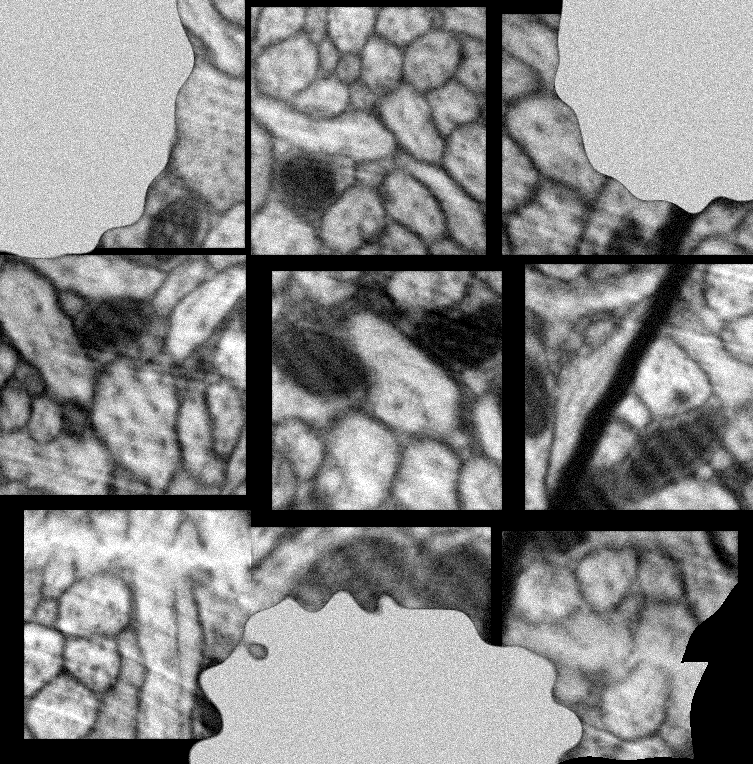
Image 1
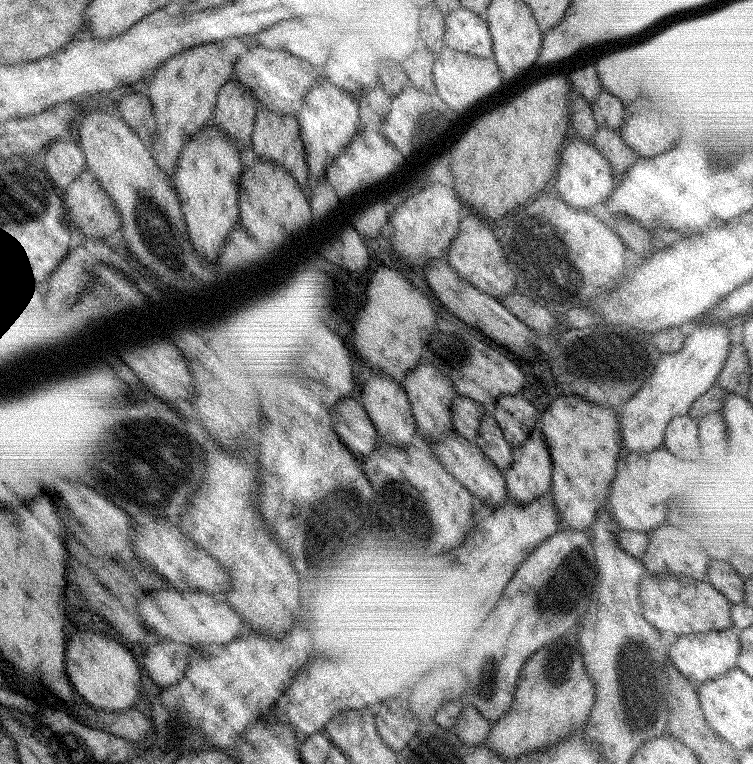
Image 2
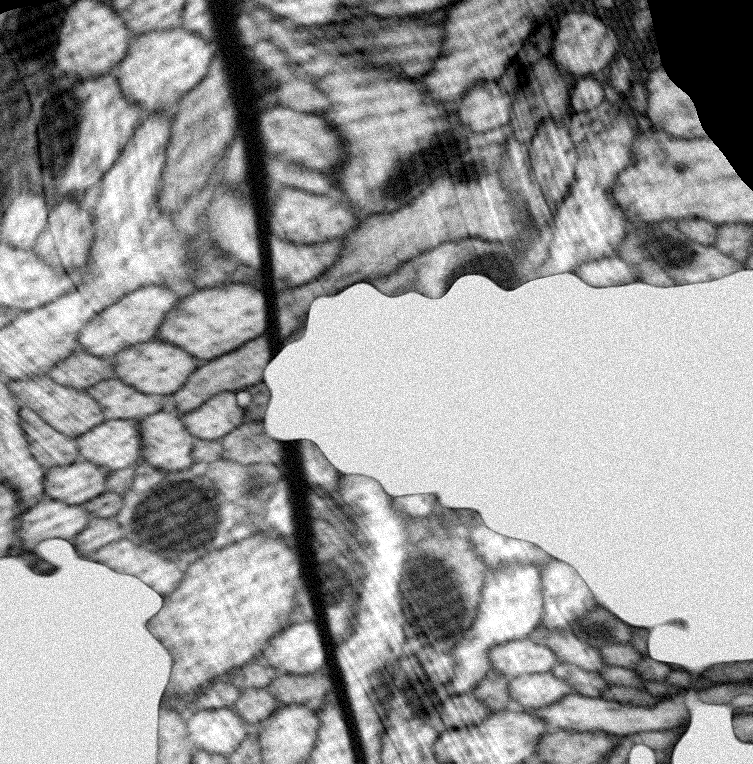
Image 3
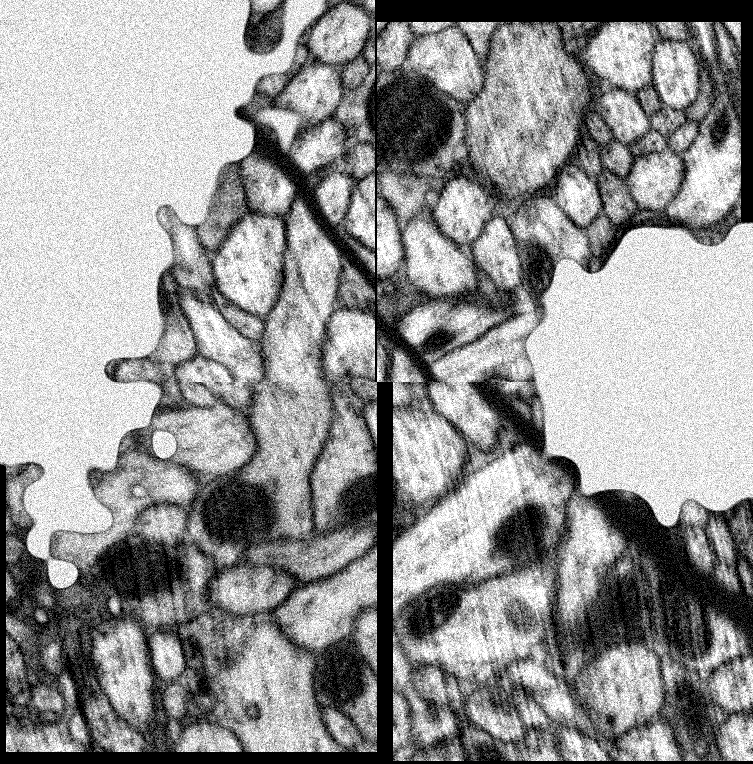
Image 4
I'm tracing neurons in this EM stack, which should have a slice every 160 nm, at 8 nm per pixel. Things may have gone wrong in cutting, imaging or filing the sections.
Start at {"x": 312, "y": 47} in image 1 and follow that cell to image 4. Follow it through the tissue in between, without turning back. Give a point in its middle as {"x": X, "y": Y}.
{"x": 446, "y": 58}

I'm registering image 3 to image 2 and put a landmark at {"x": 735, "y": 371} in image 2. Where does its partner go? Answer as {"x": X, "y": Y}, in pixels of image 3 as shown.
{"x": 474, "y": 715}

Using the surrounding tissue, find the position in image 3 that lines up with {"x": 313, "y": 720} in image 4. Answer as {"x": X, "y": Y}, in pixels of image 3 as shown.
{"x": 686, "y": 219}

